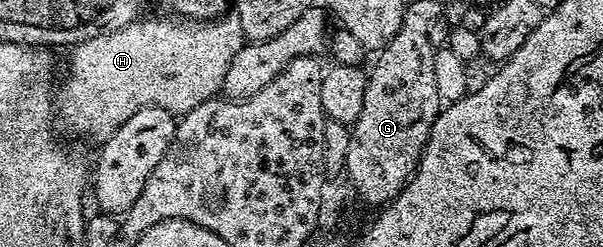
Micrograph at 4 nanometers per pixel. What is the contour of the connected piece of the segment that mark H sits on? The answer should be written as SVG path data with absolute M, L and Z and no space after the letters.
M139 19L128 27L124 27L120 31L116 31L112 35L102 35L96 39L88 39L83 45L73 46L72 53L74 58L70 61L70 74L66 77L66 82L62 85L62 105L60 101L60 117L66 120L66 125L78 137L87 137L90 141L98 141L97 143L105 143L118 132L119 129L129 126L139 112L145 109L163 109L175 115L185 115L198 109L206 101L213 101L223 92L226 84L226 76L229 73L229 67L236 55L242 49L244 44L244 36L242 27L237 19L218 19L211 23L178 23L176 25L170 21L145 21Z

